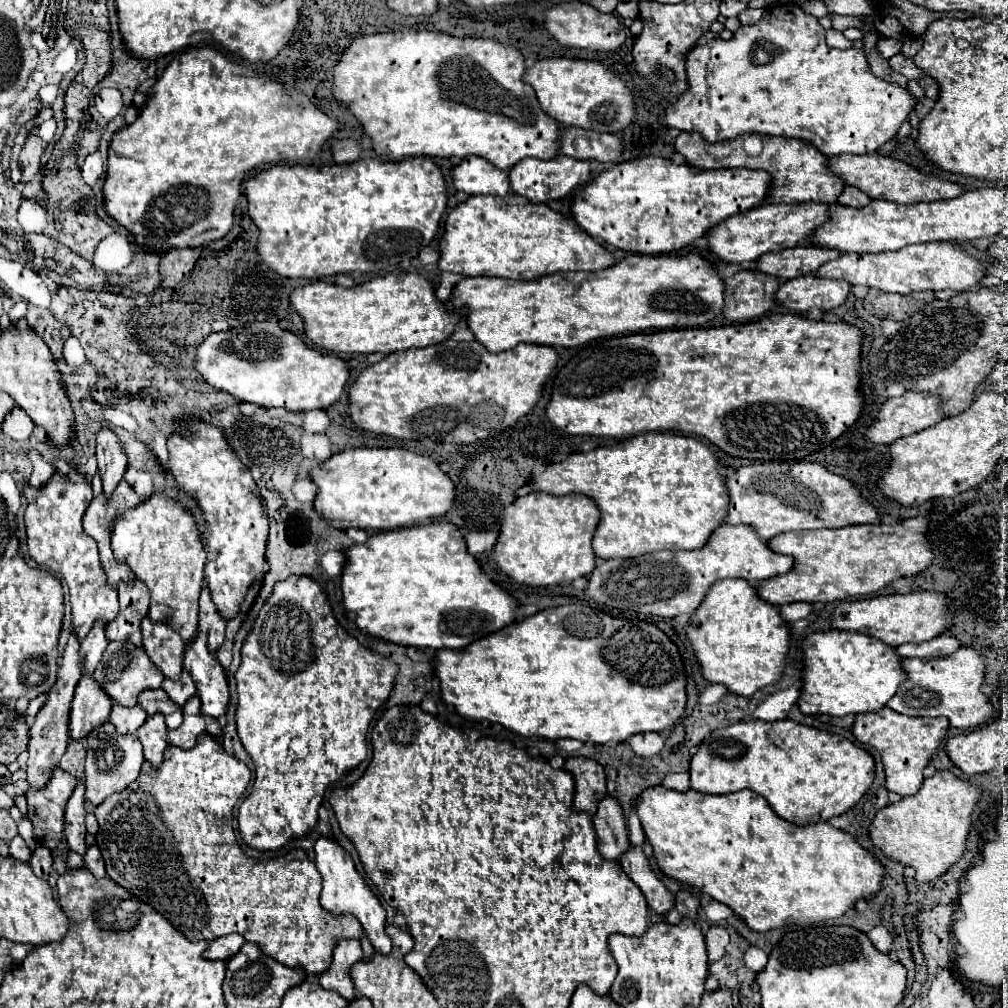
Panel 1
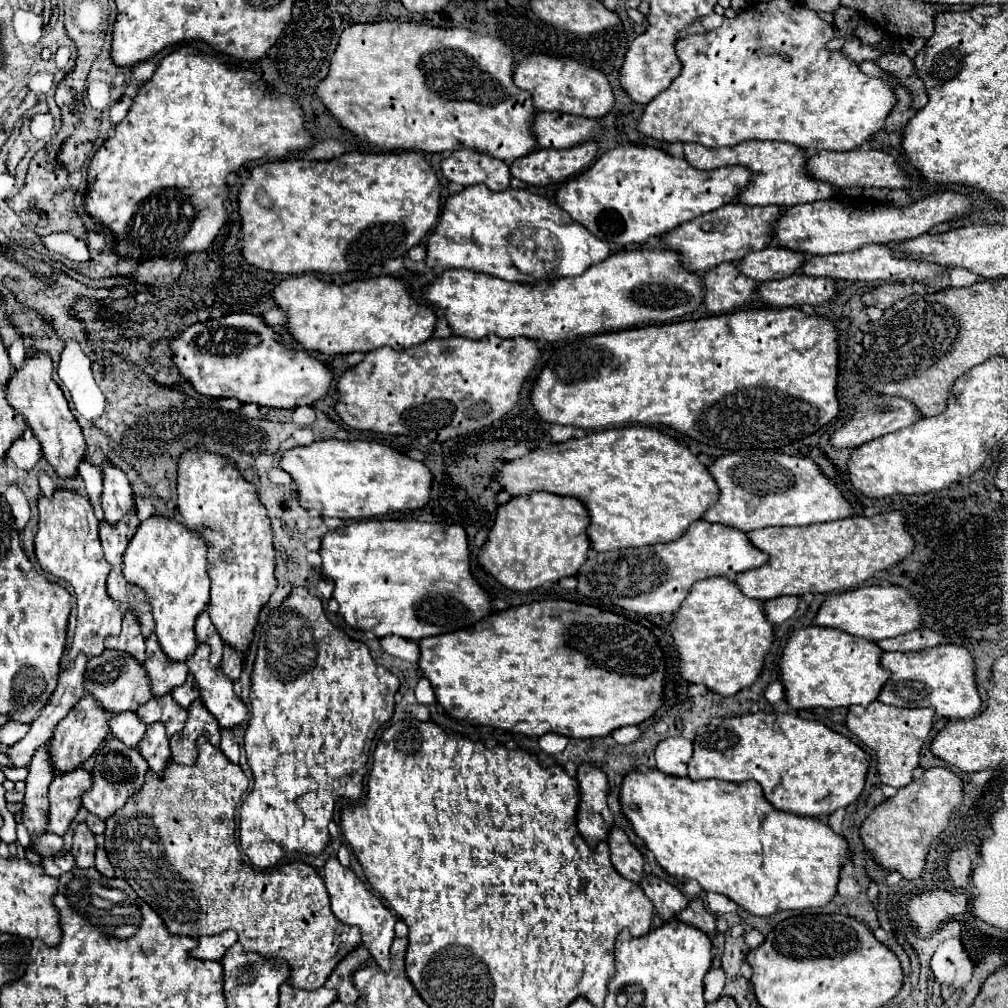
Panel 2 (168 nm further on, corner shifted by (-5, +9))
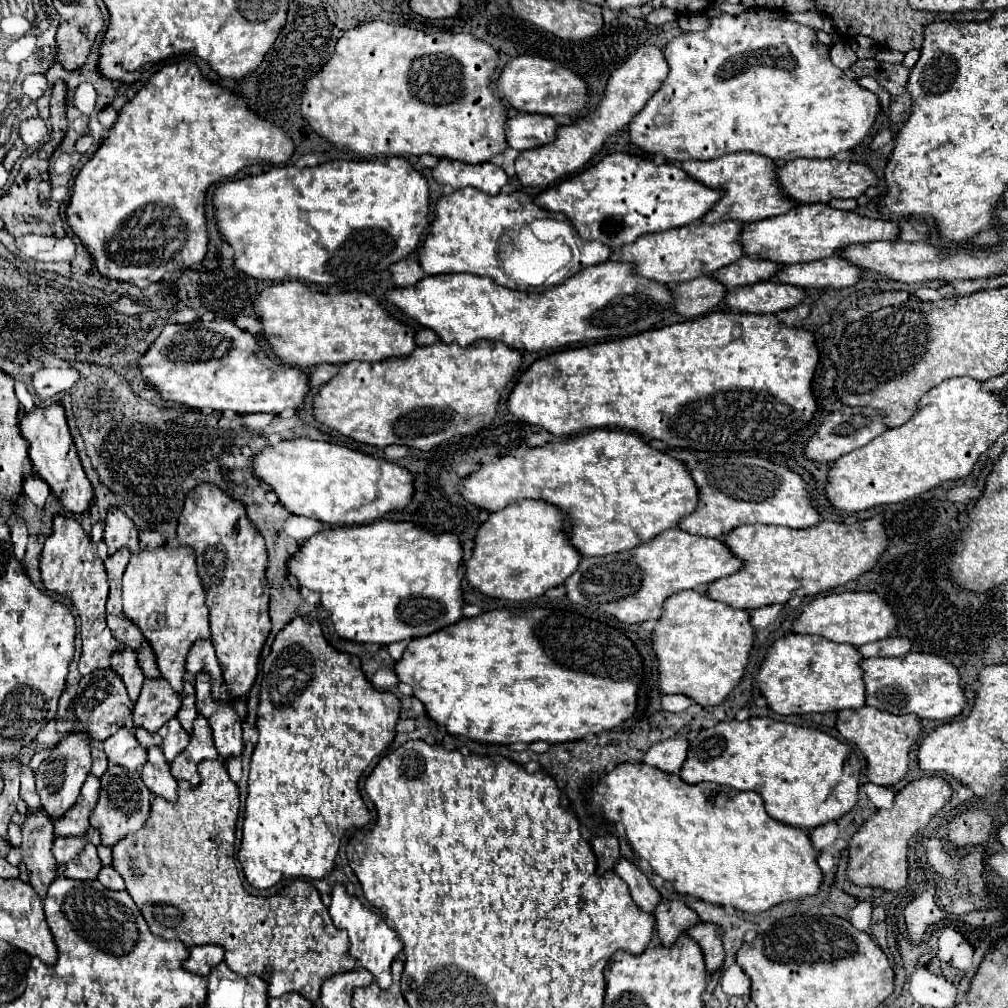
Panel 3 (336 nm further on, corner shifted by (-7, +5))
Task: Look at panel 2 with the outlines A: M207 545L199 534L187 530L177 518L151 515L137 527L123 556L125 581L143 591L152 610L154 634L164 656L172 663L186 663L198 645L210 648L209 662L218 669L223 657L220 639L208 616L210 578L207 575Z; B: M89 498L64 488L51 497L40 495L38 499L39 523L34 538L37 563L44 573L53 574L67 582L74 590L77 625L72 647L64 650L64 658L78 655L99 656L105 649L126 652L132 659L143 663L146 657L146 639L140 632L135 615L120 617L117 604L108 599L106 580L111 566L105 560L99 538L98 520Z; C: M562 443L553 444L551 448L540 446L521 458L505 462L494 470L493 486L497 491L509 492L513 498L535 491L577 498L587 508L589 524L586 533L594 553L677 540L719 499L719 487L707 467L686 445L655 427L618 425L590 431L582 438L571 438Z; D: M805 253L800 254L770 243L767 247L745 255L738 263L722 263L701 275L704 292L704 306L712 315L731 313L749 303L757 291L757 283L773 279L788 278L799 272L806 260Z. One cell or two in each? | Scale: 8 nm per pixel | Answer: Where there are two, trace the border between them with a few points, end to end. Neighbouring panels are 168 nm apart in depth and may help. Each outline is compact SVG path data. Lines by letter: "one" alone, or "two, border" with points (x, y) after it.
A: two, border (207, 609), (196, 619), (193, 626), (198, 644)
B: two, border (122, 618), (120, 631), (117, 635), (111, 635), (105, 639), (105, 648)
C: one
D: two, border (735, 264), (739, 271), (756, 283)

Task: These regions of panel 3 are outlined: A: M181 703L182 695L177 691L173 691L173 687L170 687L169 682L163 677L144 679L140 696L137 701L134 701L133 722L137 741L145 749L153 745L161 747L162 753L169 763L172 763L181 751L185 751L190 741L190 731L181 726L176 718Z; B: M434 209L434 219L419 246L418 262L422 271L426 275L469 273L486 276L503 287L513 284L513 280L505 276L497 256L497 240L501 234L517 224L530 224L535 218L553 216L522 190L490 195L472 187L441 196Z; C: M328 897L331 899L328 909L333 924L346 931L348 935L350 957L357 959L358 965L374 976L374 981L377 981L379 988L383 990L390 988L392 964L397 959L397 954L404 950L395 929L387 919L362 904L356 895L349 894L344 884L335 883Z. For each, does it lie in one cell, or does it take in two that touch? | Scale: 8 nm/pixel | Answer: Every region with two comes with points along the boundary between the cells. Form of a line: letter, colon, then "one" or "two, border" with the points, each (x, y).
A: two, border (175, 717), (169, 718), (155, 731), (146, 730), (142, 726), (135, 728)
B: one
C: one

